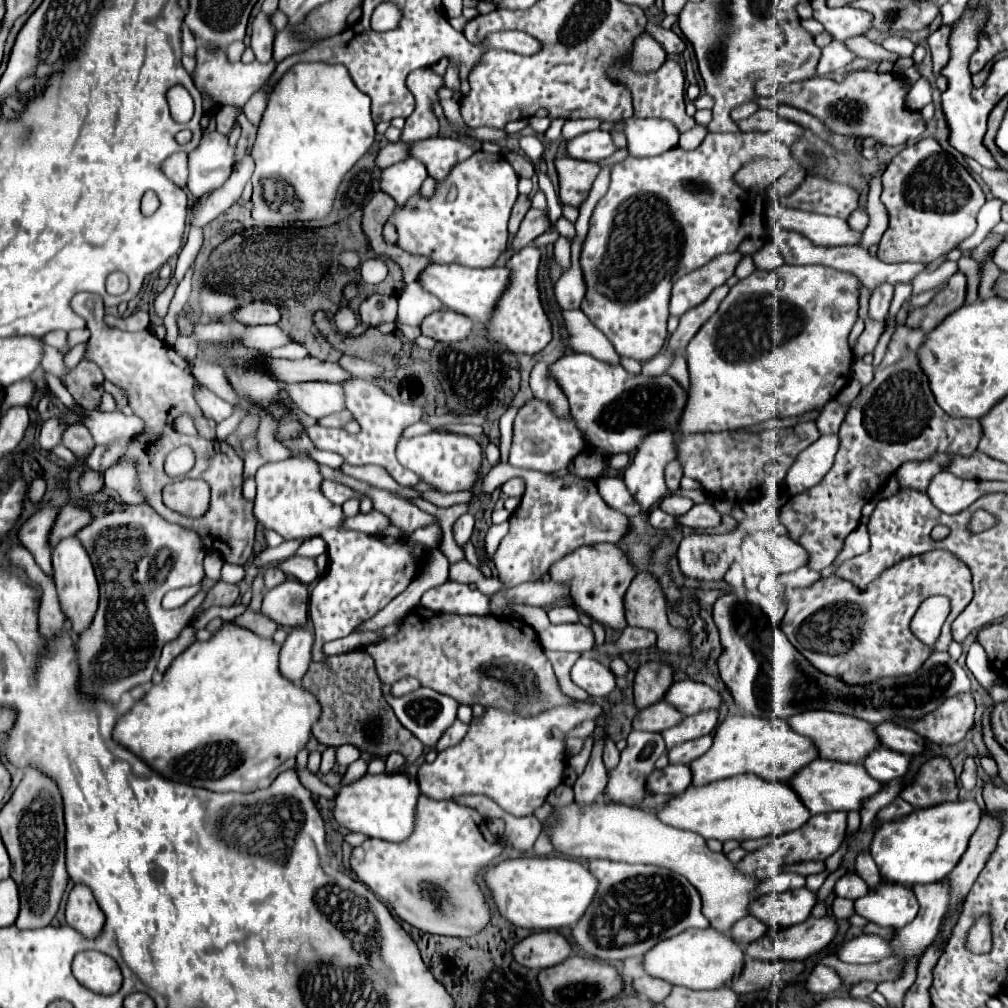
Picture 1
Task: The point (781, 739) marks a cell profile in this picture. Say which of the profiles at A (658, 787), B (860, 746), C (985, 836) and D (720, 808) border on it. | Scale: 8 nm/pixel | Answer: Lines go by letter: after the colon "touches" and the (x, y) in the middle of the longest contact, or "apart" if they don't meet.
A: touches (693, 774)
B: touches (804, 735)
C: apart
D: touches (742, 773)

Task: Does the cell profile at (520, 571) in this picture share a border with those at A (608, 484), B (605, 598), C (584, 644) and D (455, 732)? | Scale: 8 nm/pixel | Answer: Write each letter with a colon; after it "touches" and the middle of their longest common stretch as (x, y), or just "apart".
A: touches (606, 502)
B: touches (579, 547)
C: apart
D: apart

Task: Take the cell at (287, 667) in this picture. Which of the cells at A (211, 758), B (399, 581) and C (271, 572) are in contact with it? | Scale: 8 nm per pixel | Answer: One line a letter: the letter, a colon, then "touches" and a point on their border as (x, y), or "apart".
A: touches (282, 672)
B: touches (313, 644)
C: apart

